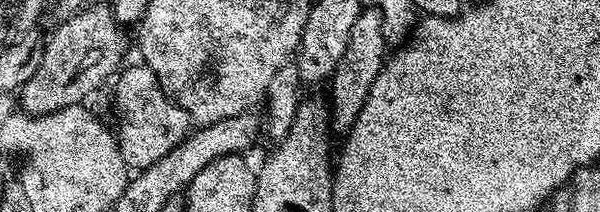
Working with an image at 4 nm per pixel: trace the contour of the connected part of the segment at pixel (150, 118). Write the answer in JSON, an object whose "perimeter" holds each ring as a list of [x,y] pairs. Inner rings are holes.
{"perimeter":[[[129,63],[115,77],[114,85],[116,84],[116,112],[120,115],[120,128],[118,127],[120,152],[129,169],[139,170],[149,168],[154,162],[158,162],[158,158],[166,158],[166,154],[170,154],[170,150],[178,147],[184,137],[189,135],[194,122],[188,117],[186,110],[179,108],[164,93],[163,86],[148,69],[147,64],[135,63],[132,65]]]}

